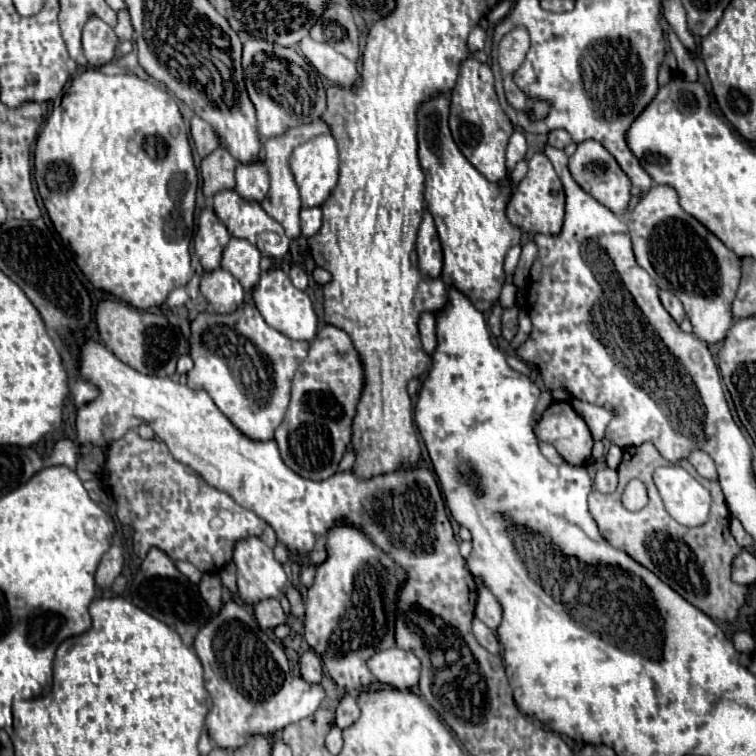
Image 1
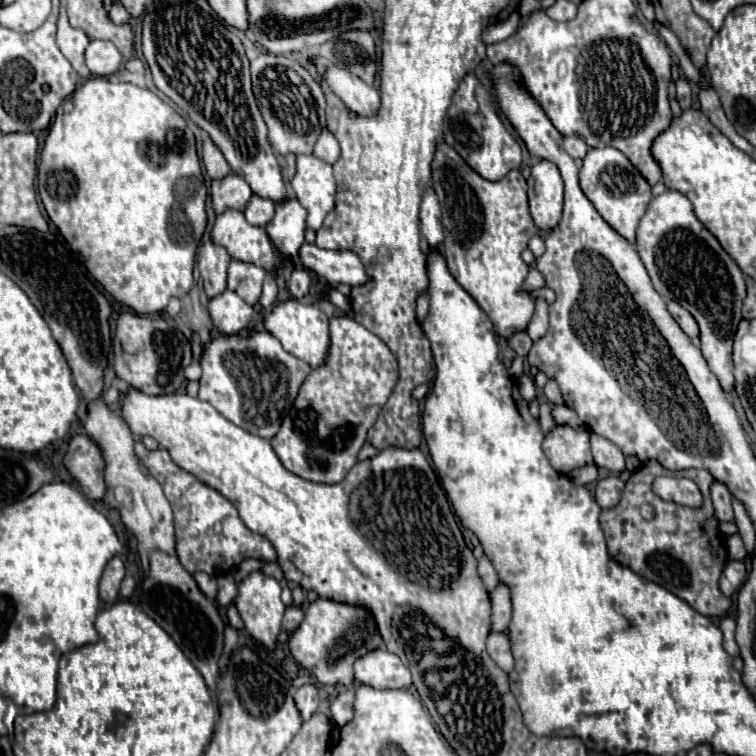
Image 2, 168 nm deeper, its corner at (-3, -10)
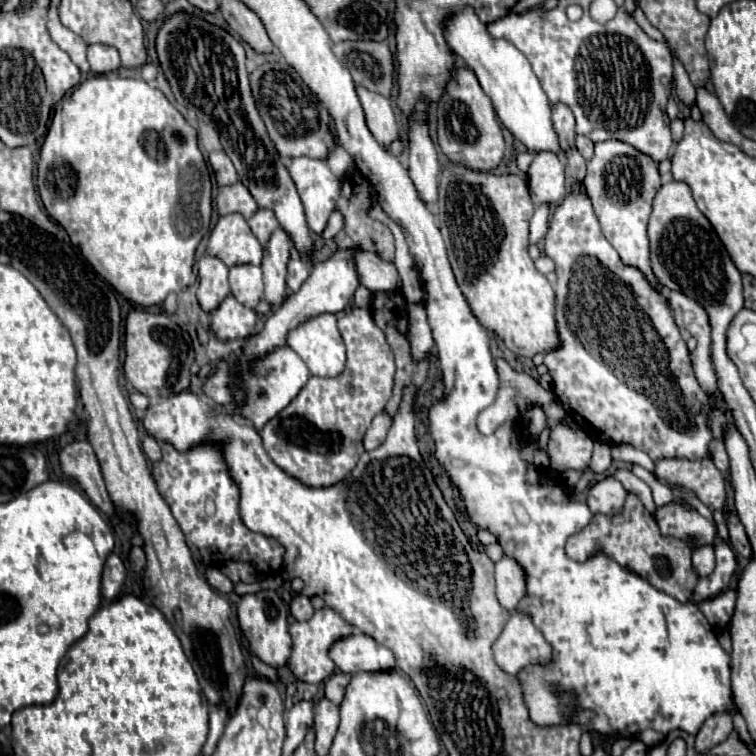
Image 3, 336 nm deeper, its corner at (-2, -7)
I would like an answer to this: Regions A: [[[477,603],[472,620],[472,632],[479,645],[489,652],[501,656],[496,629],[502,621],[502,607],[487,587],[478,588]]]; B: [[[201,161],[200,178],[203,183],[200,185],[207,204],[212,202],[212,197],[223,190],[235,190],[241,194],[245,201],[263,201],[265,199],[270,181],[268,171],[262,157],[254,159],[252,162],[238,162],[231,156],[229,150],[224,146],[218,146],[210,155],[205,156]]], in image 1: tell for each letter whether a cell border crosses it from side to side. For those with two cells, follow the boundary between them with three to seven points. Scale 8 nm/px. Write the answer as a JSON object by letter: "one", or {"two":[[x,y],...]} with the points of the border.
{"A":{"two":[[474,616],[485,624],[495,632]]},"B":{"two":[[237,161],[233,169],[234,189]]}}

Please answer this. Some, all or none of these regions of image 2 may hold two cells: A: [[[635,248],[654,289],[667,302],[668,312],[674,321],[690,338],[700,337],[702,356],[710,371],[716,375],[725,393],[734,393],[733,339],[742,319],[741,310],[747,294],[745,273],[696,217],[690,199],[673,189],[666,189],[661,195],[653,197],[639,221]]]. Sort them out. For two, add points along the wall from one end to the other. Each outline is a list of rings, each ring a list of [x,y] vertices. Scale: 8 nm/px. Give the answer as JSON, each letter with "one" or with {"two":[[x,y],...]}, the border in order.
{"A":{"two":[[666,301],[675,300],[691,314],[697,323],[699,336]]}}

